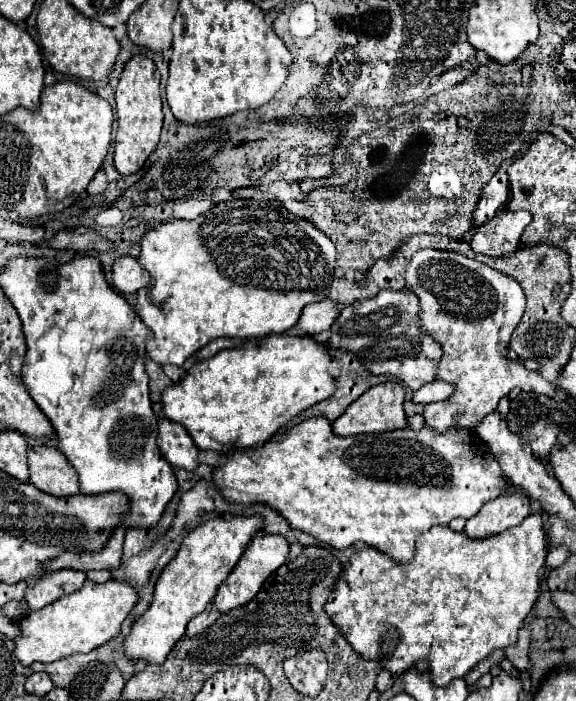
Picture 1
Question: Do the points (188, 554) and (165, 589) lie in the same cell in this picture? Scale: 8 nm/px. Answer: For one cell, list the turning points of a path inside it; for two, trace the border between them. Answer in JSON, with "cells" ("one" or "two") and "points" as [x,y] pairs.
{"cells":"one","points":[[173,568]]}

